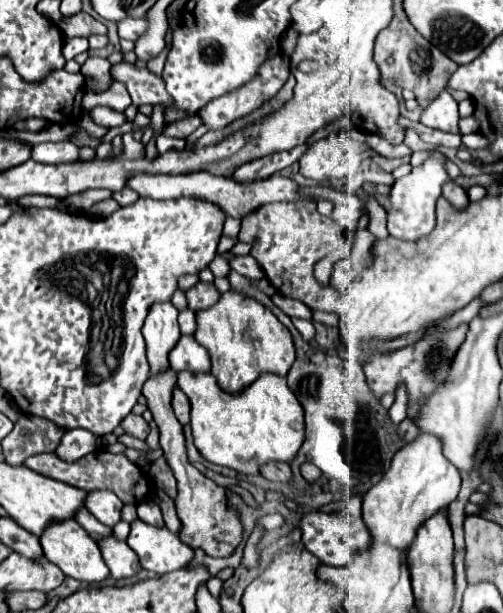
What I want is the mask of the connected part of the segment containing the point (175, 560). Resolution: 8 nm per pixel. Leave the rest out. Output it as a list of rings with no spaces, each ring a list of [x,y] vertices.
[[[142,520],[132,524],[126,542],[138,554],[142,568],[160,576],[188,568],[188,564],[194,560],[194,550],[186,546],[176,534],[168,532],[168,528],[144,524]]]

